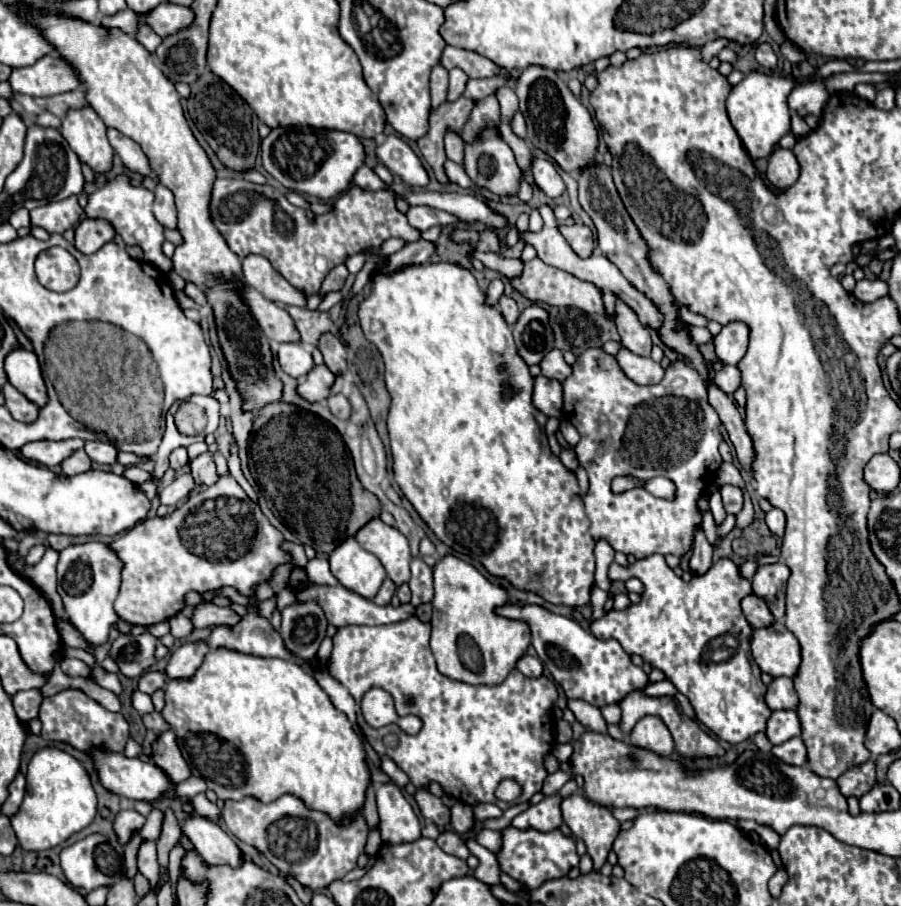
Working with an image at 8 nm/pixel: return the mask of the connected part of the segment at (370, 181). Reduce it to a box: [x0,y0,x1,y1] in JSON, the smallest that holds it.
[353,165,387,191]

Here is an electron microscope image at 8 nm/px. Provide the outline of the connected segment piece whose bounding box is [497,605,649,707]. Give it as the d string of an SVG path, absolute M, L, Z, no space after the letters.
M505 605L499 607L497 613L529 623L533 633L533 647L543 665L549 669L551 677L563 687L567 699L581 699L595 707L605 707L619 703L625 695L635 689L643 689L649 683L645 671L633 665L631 657L615 639L601 641L569 617L555 615L537 605Z

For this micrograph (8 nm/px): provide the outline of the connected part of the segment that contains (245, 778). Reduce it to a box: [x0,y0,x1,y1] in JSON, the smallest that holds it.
[161,649,371,821]

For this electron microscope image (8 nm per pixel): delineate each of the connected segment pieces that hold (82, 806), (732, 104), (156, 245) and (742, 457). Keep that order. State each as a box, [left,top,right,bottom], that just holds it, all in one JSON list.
[[11,747,97,851],[727,71,793,159],[85,175,171,273],[709,385,753,475]]

